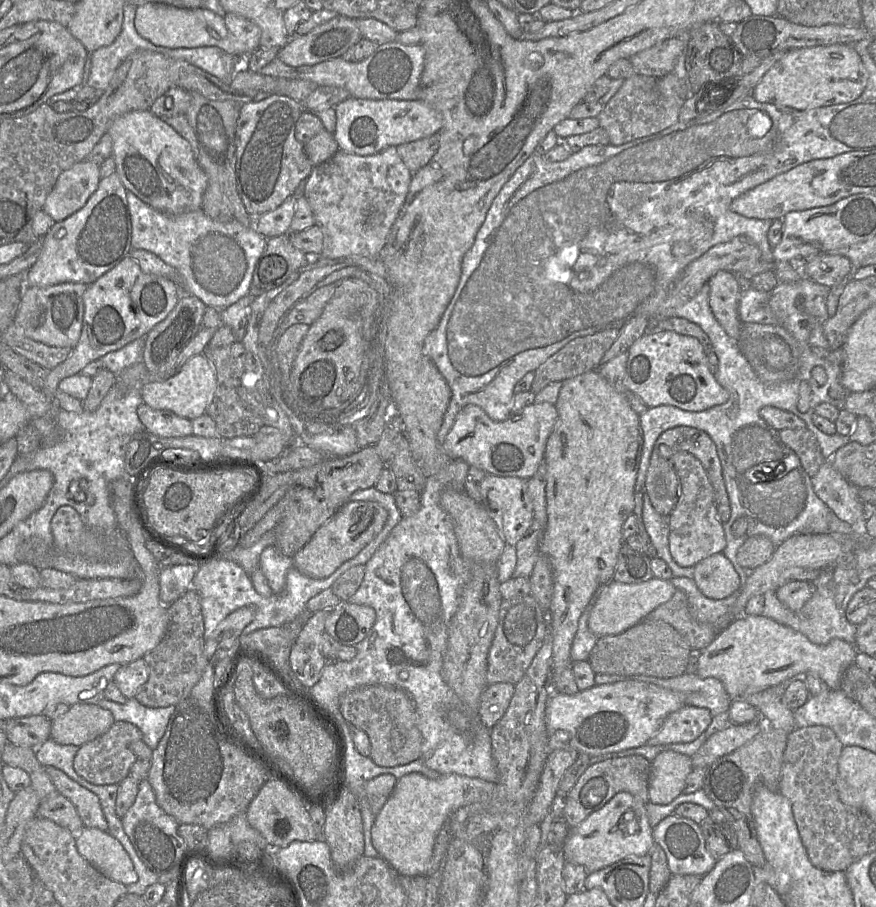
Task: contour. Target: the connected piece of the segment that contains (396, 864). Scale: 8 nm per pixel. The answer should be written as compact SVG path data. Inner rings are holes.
M409 773L398 779L393 792L371 828L372 844L397 874L424 875L433 855L440 829L459 808L471 804L490 804L496 783L458 774L429 779L420 773Z

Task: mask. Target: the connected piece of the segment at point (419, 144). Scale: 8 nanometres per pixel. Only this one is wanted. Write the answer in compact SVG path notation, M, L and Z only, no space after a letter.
M439 133L396 146L397 151L408 167L415 173L424 167L434 156L439 148Z

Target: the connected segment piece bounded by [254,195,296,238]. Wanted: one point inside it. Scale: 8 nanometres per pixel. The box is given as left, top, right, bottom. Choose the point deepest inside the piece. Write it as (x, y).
(276, 222)

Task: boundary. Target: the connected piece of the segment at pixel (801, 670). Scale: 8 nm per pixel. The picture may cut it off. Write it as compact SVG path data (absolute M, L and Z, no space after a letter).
M741 615L722 630L703 651L697 653L698 668L696 674L700 678L711 677L721 681L732 701L777 686L789 679L802 678L808 672L815 673L830 690L838 690L842 675L848 667L854 664L856 655L857 649L854 644L842 639L834 638L827 644L818 645L812 643L802 633L770 618L761 615Z

